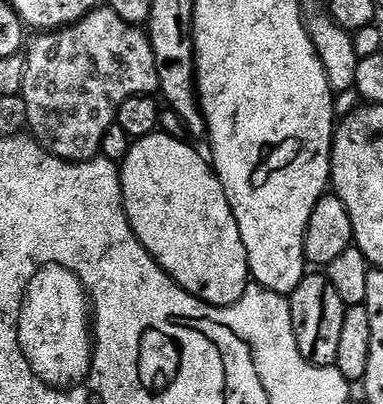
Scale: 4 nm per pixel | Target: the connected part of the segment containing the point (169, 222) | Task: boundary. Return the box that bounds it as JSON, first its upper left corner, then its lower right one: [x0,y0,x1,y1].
[119,130,250,308]

